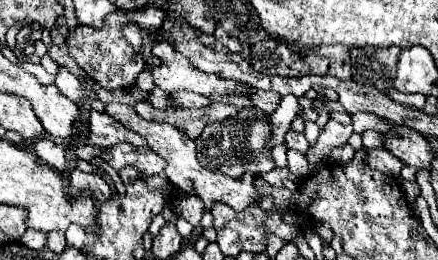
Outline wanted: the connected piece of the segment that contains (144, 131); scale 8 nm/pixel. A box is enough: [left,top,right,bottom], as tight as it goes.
[105,104,259,210]

